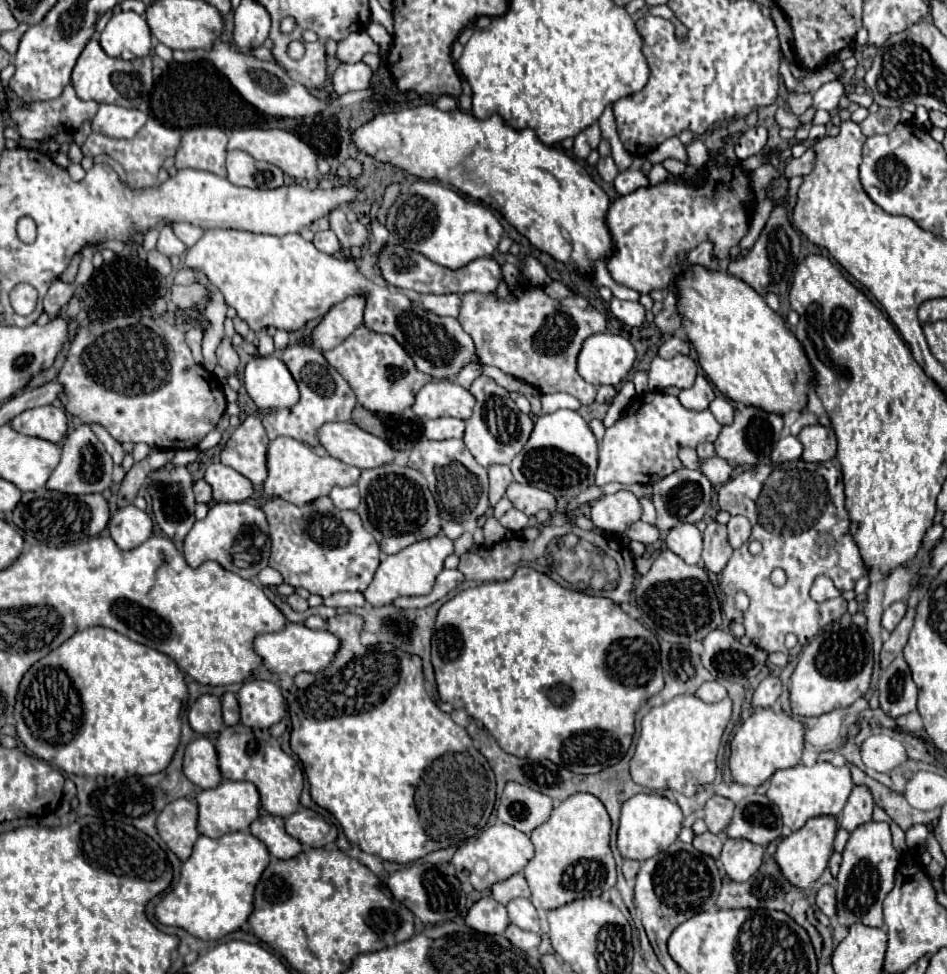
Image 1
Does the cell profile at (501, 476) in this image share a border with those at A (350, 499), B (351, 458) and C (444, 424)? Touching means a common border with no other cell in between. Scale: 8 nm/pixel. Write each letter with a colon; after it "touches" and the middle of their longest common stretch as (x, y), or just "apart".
A: apart
B: apart
C: apart

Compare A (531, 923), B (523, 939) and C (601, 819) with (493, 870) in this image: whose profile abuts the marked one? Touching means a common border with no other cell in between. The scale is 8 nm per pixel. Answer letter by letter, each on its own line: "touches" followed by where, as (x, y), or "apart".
A: apart
B: apart
C: touches (533, 853)

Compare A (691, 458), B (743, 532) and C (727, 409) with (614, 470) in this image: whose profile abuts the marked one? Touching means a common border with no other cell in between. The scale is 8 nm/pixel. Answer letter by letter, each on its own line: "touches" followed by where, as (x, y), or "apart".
A: touches (680, 450)
B: apart
C: touches (714, 417)

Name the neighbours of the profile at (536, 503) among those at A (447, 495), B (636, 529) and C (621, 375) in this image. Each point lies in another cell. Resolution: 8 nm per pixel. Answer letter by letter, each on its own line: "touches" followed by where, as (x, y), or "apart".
A: apart
B: apart
C: apart

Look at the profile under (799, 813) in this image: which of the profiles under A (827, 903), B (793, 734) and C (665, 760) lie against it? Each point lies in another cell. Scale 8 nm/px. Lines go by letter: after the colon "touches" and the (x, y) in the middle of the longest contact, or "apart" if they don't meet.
A: apart
B: touches (780, 769)
C: apart

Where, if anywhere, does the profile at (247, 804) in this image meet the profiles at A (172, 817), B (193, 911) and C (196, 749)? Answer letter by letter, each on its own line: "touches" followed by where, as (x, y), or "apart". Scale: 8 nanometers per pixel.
A: touches (196, 816)
B: touches (222, 835)
C: touches (210, 787)

